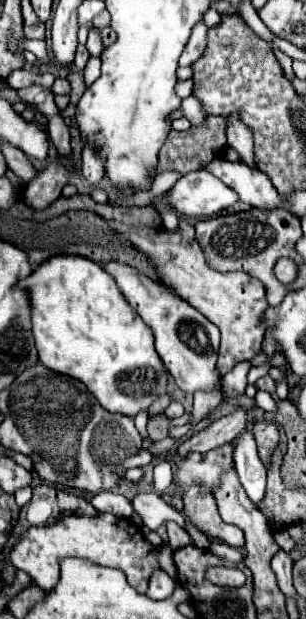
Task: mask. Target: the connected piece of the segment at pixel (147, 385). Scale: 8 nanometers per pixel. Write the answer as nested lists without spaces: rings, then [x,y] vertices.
[[[55,255],[17,283],[17,287],[29,291],[31,327],[39,361],[57,373],[83,381],[99,399],[101,407],[111,413],[135,417],[141,409],[147,409],[155,397],[167,393],[167,371],[155,351],[153,333],[139,319],[137,311],[129,307],[115,279],[99,263],[93,263],[81,255]]]

